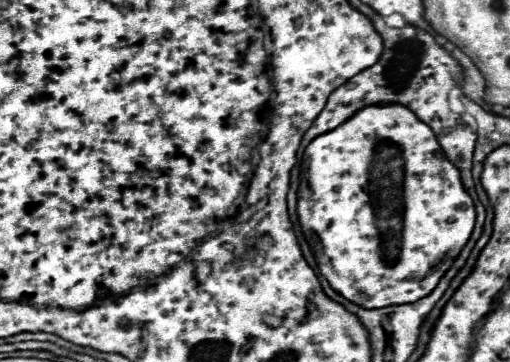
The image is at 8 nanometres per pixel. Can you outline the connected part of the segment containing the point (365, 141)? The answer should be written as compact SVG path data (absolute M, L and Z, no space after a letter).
M370 104L360 108L354 116L350 116L346 122L342 122L338 128L324 132L316 136L304 150L306 164L308 164L308 190L310 194L300 196L296 204L296 216L300 222L300 228L304 232L304 238L308 240L320 274L330 282L332 290L336 290L342 298L362 306L362 308L386 308L386 306L400 306L400 304L412 304L420 298L428 296L440 282L440 278L450 270L462 248L472 236L474 224L476 224L476 210L470 194L464 190L460 180L460 170L444 156L444 150L440 148L432 128L424 124L408 106L402 104Z

